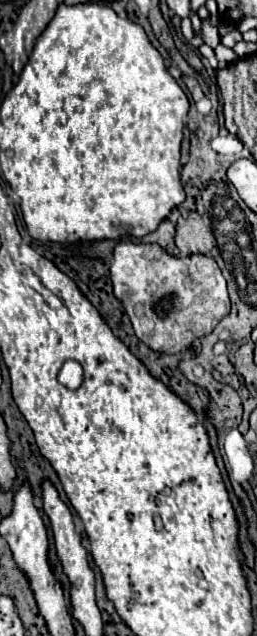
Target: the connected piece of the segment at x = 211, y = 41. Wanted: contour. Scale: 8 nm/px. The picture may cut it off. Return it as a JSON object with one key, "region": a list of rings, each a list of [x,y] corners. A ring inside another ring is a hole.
{"region":[[[210,17],[201,21],[201,23],[202,23],[202,27],[201,27],[202,36],[205,44],[215,49],[215,47],[220,41],[220,34],[218,31],[218,27],[215,27],[211,24]]]}

